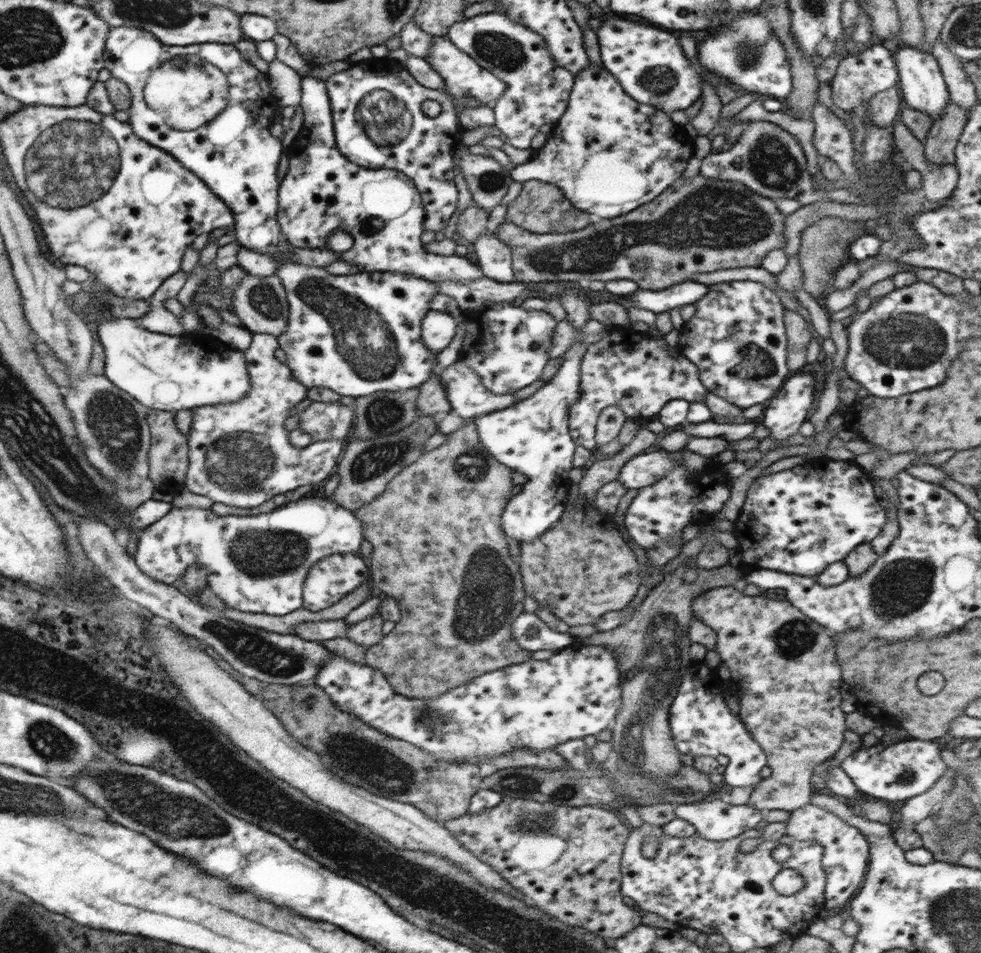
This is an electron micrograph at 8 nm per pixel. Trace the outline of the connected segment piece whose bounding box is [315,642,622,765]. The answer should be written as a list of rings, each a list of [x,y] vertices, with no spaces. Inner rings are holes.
[[[567,645],[555,652],[548,660],[522,660],[516,666],[508,666],[494,672],[486,672],[470,682],[460,684],[435,697],[406,697],[394,692],[386,676],[364,664],[348,662],[344,657],[332,653],[324,668],[316,675],[316,684],[331,698],[342,712],[355,715],[368,726],[394,736],[425,750],[438,760],[450,763],[462,762],[479,765],[483,756],[493,758],[499,754],[510,754],[521,748],[531,750],[555,749],[561,742],[573,738],[594,736],[606,728],[612,729],[615,717],[622,706],[622,678],[618,660],[612,650],[602,645]]]

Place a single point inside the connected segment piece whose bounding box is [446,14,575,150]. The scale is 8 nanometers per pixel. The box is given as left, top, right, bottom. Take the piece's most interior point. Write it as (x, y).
(537, 89)

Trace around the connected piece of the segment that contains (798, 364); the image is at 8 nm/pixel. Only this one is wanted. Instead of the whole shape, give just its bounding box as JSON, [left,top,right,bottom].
[783,310,810,374]

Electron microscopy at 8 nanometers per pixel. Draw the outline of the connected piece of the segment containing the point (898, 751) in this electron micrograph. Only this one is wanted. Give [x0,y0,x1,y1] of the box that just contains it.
[841,738,947,802]

